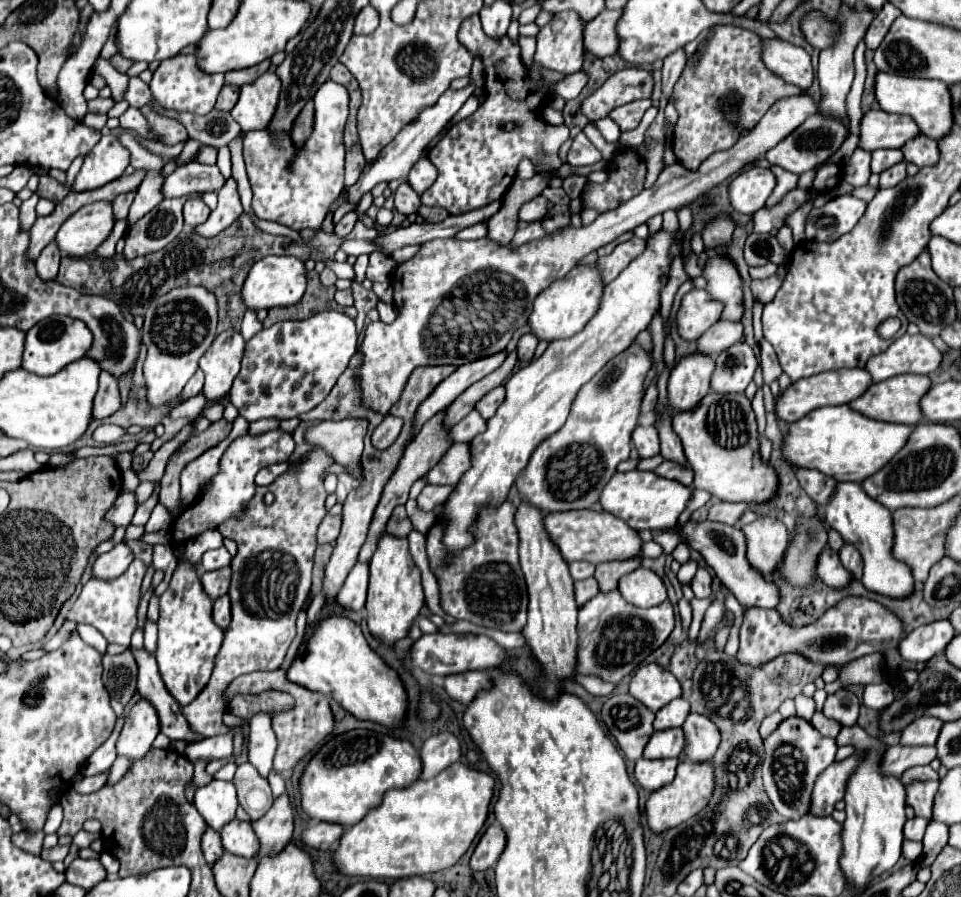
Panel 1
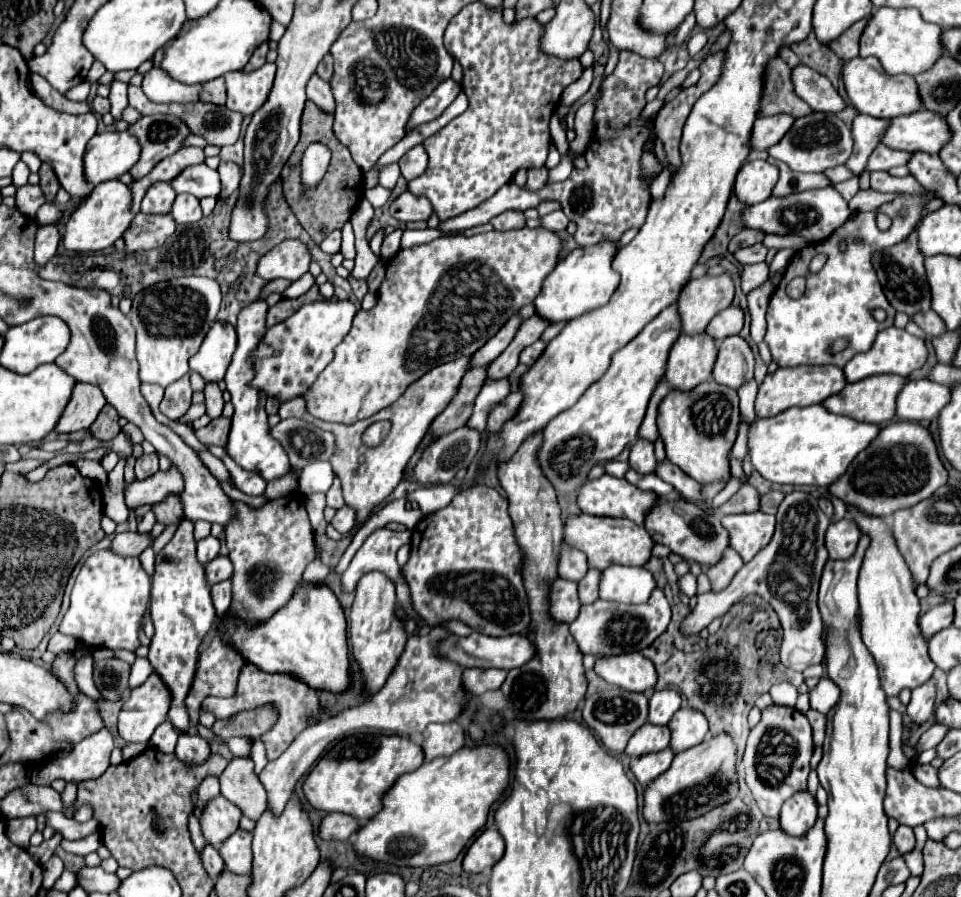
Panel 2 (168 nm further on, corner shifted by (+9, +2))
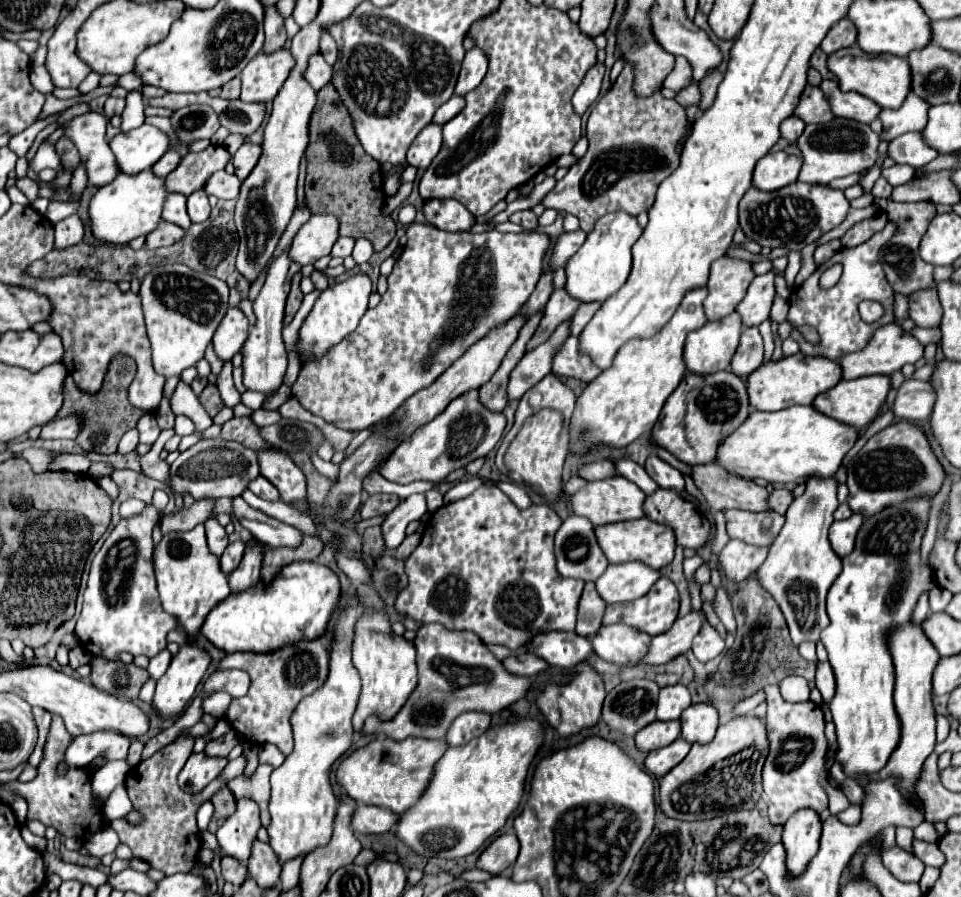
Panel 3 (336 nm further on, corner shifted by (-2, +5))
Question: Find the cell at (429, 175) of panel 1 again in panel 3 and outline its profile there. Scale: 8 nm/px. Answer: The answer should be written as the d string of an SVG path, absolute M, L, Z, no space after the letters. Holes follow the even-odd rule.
M431 122L427 128L423 128L419 132L419 136L413 140L413 144L407 152L407 160L409 160L411 166L415 166L419 170L425 170L431 164L431 160L437 156L439 148L441 148L441 142L443 142L441 130L443 130L441 124Z

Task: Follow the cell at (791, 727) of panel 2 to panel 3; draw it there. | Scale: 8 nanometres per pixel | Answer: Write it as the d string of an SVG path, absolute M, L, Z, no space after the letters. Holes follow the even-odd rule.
M777 684L765 686L763 692L767 698L765 724L771 736L771 748L767 764L763 768L763 790L769 804L771 824L783 826L797 810L811 808L821 814L829 806L827 792L821 786L821 778L829 776L829 772L825 770L825 756L829 744L825 738L825 718L817 704L813 704L811 700L801 704L785 702L779 694Z

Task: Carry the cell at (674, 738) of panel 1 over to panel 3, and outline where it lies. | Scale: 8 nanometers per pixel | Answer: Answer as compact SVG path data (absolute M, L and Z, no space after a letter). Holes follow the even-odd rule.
M655 720L647 728L643 728L635 734L635 744L637 744L637 750L651 752L651 750L671 744L675 738L679 738L679 734L681 734L679 720L673 720L671 724L663 724L663 722Z

